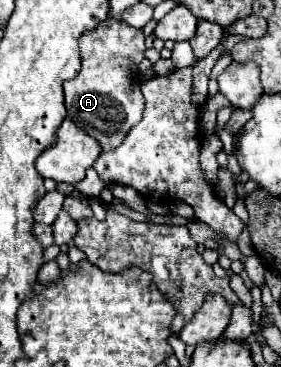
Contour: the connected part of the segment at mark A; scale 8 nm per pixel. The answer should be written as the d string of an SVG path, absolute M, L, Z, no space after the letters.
M108 17L94 31L80 37L82 71L64 83L68 117L90 137L94 137L104 151L116 149L126 133L142 119L144 97L140 93L138 65L144 59L144 35L126 23Z

